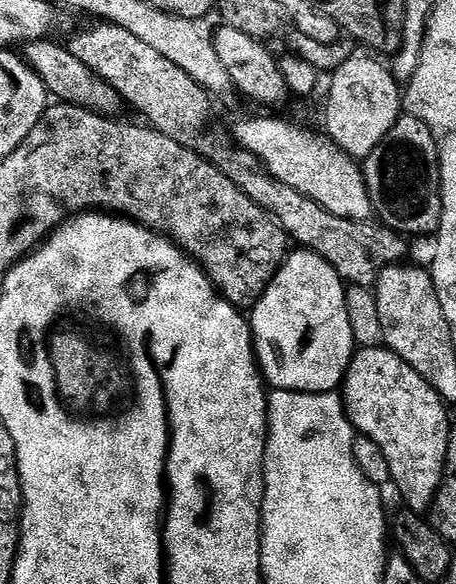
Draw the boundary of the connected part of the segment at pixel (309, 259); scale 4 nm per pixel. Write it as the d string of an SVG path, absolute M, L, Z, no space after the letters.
M293 249L269 282L265 295L251 308L253 350L264 382L279 391L306 391L324 395L338 390L345 382L345 374L355 354L351 321L347 317L347 287L335 269L314 251Z

